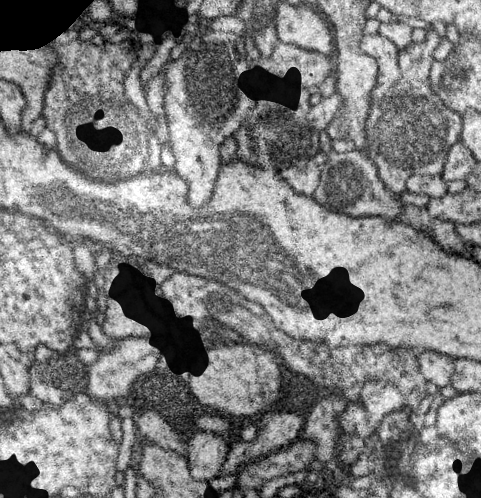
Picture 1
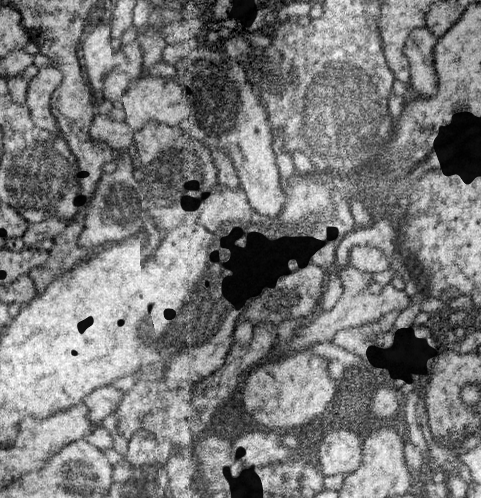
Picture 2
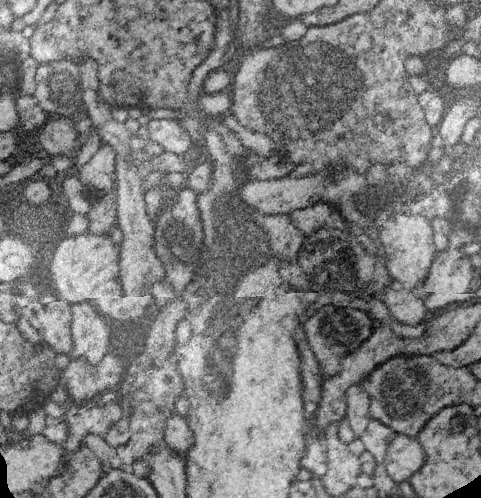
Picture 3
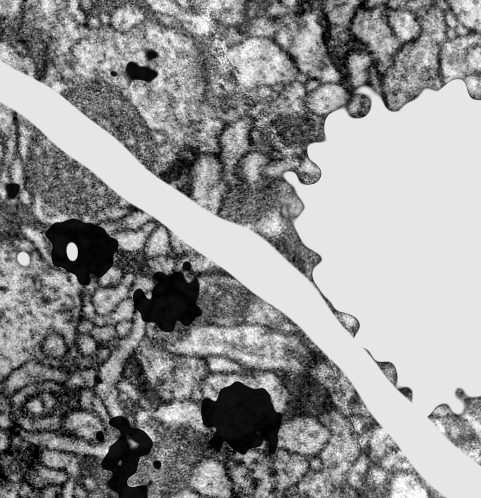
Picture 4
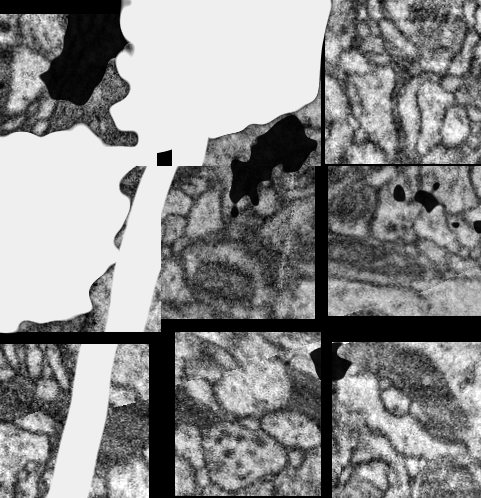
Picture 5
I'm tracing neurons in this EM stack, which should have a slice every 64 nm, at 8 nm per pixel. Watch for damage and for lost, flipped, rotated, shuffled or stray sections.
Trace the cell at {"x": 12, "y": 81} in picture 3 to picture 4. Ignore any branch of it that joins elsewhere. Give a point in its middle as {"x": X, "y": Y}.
{"x": 20, "y": 497}

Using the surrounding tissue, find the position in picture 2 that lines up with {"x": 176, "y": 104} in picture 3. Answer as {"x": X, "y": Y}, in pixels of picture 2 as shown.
{"x": 394, "y": 235}

